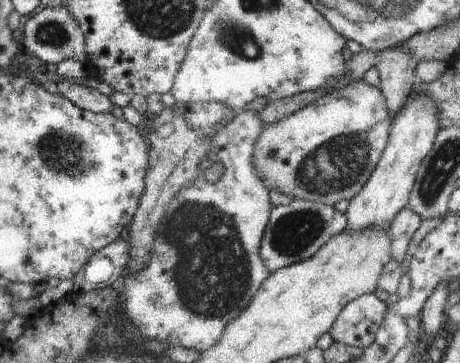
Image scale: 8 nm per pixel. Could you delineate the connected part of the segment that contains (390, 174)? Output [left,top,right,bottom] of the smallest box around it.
[345,95,440,232]

